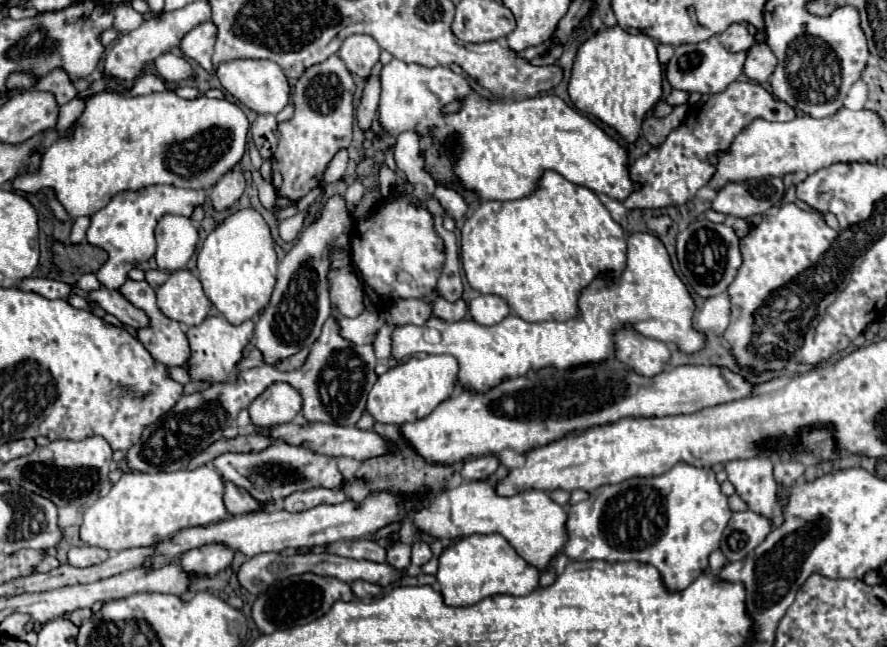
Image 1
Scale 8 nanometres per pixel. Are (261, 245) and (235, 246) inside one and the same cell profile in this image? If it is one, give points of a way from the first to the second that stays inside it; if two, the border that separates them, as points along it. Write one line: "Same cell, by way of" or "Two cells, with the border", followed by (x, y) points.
Same cell, by way of (248, 244)

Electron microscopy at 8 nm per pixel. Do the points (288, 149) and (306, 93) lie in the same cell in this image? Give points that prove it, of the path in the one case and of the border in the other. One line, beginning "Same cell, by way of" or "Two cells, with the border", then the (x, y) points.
Same cell, by way of (305, 121)

